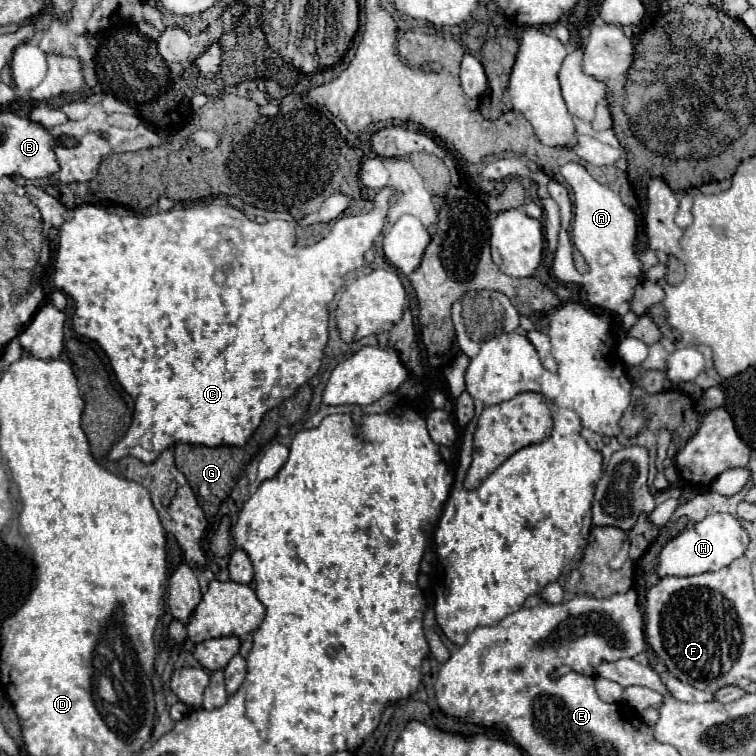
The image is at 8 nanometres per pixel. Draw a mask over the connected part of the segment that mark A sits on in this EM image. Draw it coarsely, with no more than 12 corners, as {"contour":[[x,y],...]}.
{"contour":[[577,162],[561,208],[553,274],[623,316],[643,278],[636,214]]}

